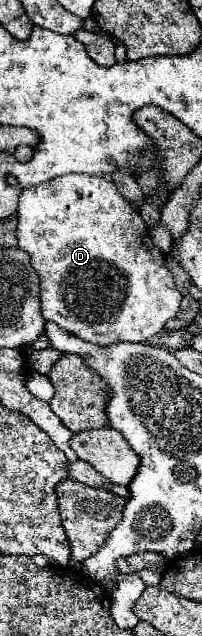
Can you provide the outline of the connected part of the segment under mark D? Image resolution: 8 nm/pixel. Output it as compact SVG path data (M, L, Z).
M64 174L50 182L24 188L18 198L18 246L32 258L40 278L42 316L70 334L98 344L146 342L178 314L180 292L176 290L166 256L152 244L150 232L130 202L122 198L112 180L88 174Z

